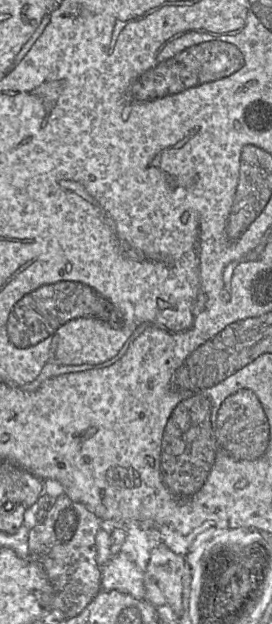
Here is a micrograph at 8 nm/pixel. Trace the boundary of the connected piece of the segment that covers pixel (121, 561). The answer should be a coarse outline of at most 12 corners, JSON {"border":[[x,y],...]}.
{"border":[[119,552],[101,567],[100,591],[145,599],[143,571]]}

